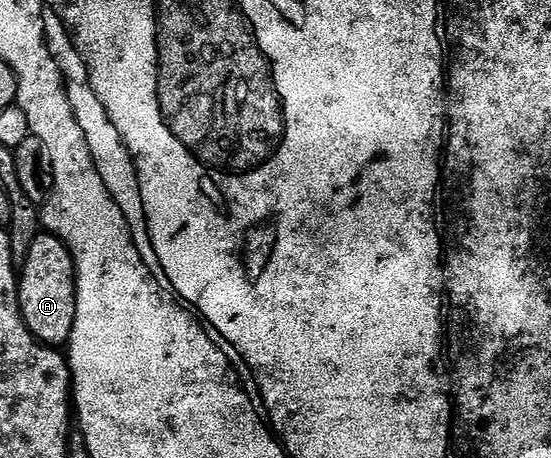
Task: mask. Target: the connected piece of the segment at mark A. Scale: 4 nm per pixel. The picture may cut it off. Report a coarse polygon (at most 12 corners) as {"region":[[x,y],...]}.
{"region":[[39,234],[20,267],[18,301],[34,339],[69,345],[74,259]]}

